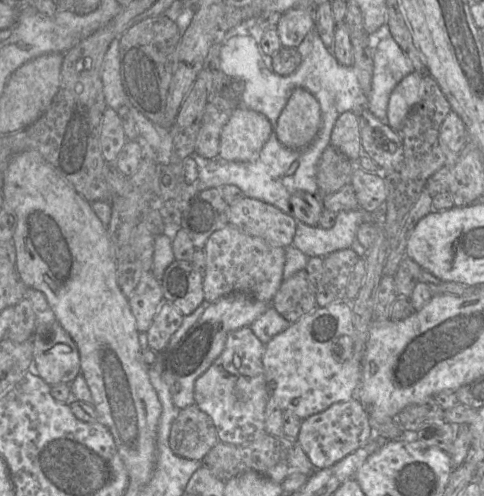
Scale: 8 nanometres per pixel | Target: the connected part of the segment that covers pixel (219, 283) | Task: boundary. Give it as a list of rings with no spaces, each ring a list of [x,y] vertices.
[[[227,224],[210,235],[203,250],[206,256],[204,300],[212,303],[229,294],[244,293],[259,301],[271,303],[283,282],[285,248],[273,246]]]

